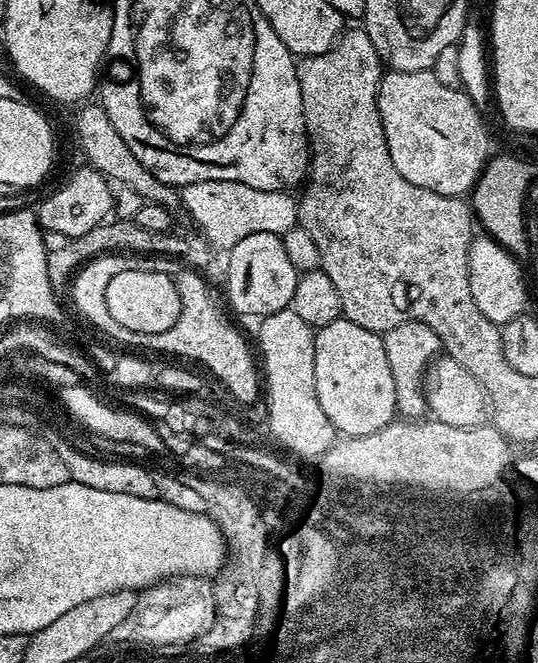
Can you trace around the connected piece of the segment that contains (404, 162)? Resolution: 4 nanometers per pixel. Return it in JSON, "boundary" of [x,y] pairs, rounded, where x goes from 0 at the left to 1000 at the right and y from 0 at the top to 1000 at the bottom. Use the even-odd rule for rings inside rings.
{"boundary":[[[721,106],[706,118],[703,172],[710,178],[710,196],[717,202],[717,220],[725,226],[725,238],[732,238],[732,250],[740,250],[740,262],[747,262],[747,268],[755,268],[755,275],[770,275],[770,281],[784,281],[807,293],[822,293],[823,296],[862,299],[875,291],[885,281],[887,268],[900,258],[900,250],[911,240],[911,228],[907,229],[907,193],[900,189],[901,176],[883,163],[881,154],[864,137],[836,130],[822,130],[822,124],[814,124],[814,118],[807,118],[801,106],[792,109],[730,109]]]}

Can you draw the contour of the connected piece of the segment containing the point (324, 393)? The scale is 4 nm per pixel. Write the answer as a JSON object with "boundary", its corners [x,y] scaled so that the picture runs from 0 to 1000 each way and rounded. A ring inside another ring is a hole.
{"boundary":[[[638,480],[586,496],[584,582],[606,630],[641,659],[695,655],[738,632],[732,564],[714,508]]]}

